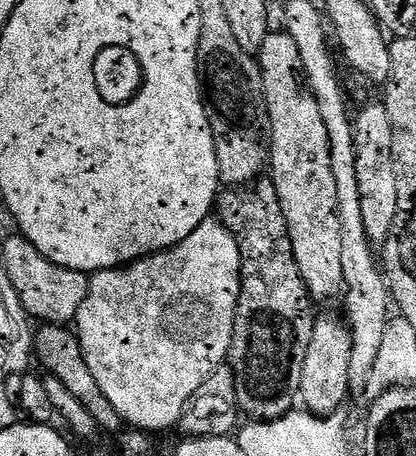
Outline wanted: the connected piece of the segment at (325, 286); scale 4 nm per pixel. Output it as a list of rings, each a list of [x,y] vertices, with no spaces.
[[[270,30],[256,59],[262,71],[266,109],[270,115],[268,172],[280,198],[280,210],[284,210],[284,222],[288,222],[288,238],[292,238],[296,266],[310,291],[311,301],[334,300],[337,296],[339,299],[346,283],[340,266],[340,214],[328,131],[309,88],[296,43],[289,34],[285,30]]]

